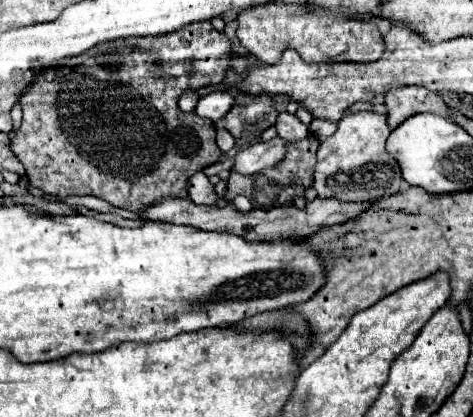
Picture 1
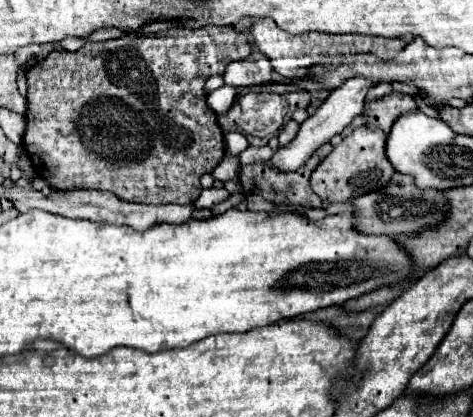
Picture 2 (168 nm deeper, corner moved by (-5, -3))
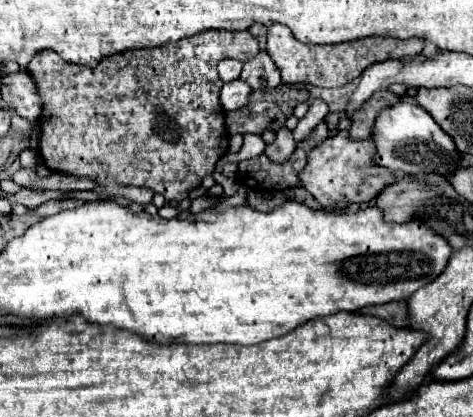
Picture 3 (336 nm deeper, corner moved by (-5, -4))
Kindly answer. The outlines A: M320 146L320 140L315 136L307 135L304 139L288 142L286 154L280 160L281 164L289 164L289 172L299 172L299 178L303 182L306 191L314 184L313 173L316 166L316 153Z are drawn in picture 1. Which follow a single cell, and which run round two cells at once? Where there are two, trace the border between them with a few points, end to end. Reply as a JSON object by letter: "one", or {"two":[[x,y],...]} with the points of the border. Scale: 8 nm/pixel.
{"A":"one"}

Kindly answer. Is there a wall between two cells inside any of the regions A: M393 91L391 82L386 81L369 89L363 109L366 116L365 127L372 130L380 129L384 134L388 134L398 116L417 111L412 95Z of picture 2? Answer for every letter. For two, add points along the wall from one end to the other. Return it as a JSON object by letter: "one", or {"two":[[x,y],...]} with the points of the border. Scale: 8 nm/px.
{"A":{"two":[[393,92],[379,97],[365,103]]}}

